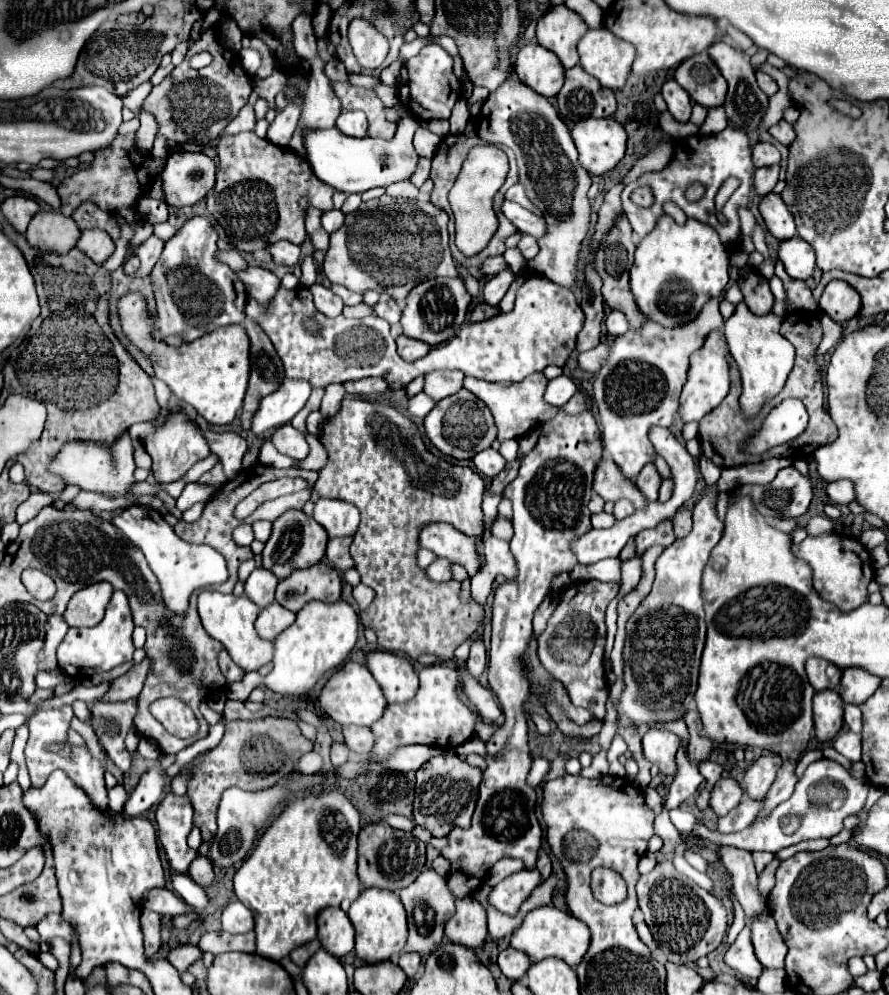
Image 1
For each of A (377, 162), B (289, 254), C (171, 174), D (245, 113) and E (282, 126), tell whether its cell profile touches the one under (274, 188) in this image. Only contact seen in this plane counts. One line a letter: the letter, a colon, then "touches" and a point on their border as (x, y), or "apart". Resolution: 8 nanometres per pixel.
A: touches (317, 176)
B: touches (282, 240)
C: touches (214, 182)
D: touches (237, 133)
E: touches (276, 144)

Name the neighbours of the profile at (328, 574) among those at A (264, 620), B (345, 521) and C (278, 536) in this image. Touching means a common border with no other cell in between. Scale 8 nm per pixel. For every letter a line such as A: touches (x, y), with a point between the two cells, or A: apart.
A: touches (284, 607)
B: apart
C: touches (301, 568)

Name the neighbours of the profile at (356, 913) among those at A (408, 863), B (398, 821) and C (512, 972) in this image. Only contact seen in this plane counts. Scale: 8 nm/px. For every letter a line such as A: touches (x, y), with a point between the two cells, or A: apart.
A: touches (380, 888)
B: apart
C: apart

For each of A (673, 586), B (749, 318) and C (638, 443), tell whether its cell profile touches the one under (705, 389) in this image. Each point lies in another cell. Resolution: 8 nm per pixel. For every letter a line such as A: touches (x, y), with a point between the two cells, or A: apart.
A: apart
B: touches (725, 340)
C: touches (689, 368)

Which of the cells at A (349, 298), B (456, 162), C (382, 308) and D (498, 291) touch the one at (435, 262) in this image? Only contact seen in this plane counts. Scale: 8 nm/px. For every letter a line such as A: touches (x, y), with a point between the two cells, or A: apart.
A: touches (347, 288)
B: touches (437, 206)
C: touches (392, 297)
D: apart

